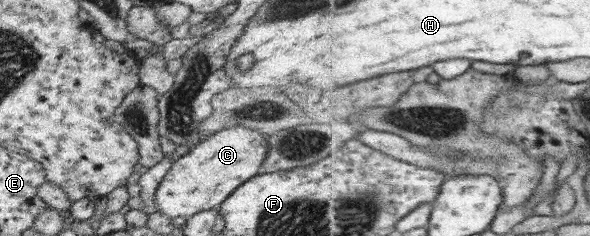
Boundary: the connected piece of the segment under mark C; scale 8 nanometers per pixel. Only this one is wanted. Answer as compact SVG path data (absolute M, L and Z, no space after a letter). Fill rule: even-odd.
M244 126L224 128L204 137L185 155L173 161L159 181L152 198L156 212L171 219L179 216L187 218L220 206L239 184L259 174L267 150L267 137L267 134Z

